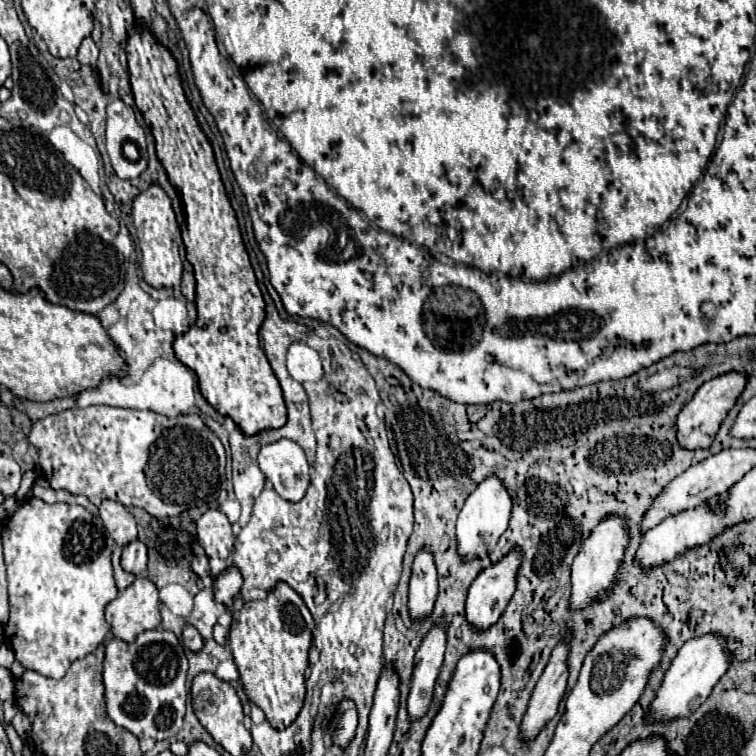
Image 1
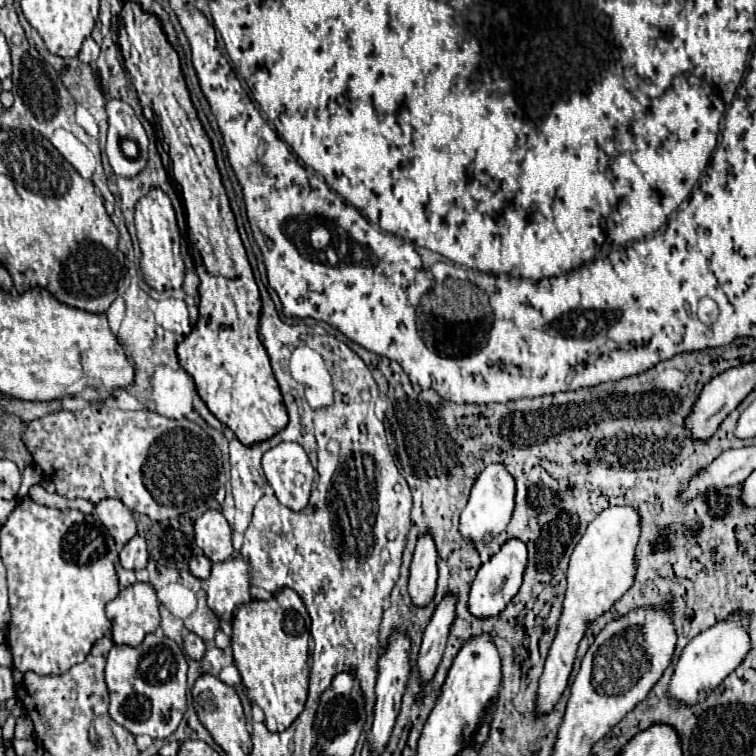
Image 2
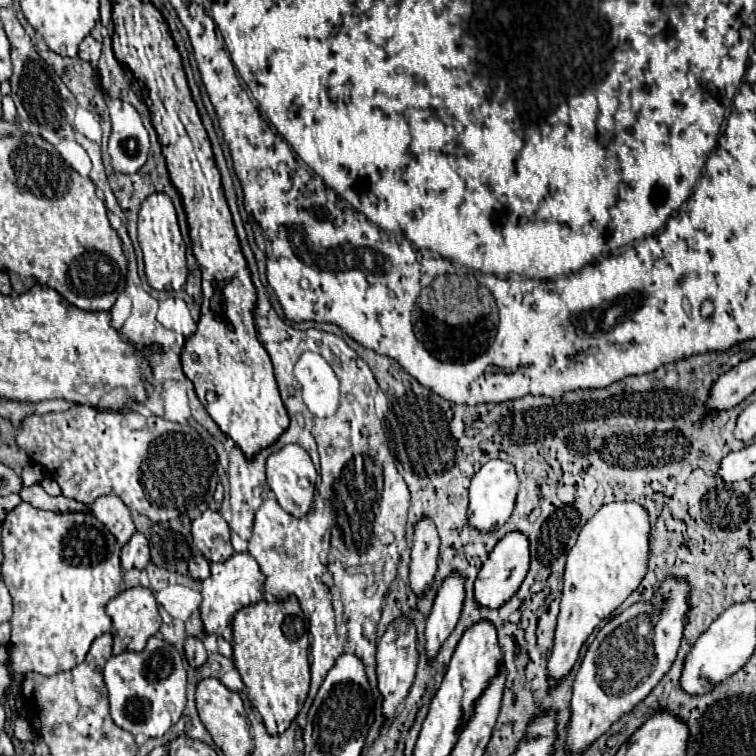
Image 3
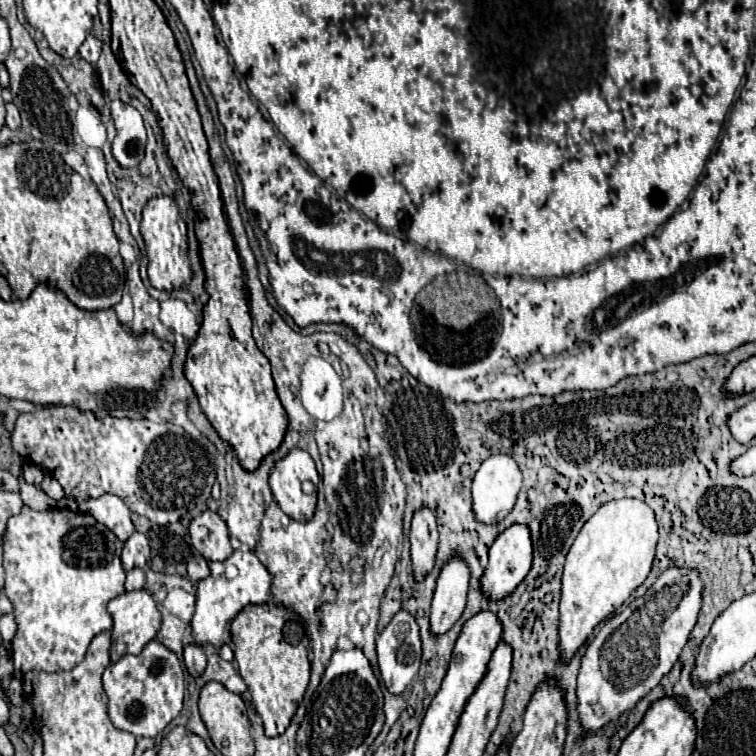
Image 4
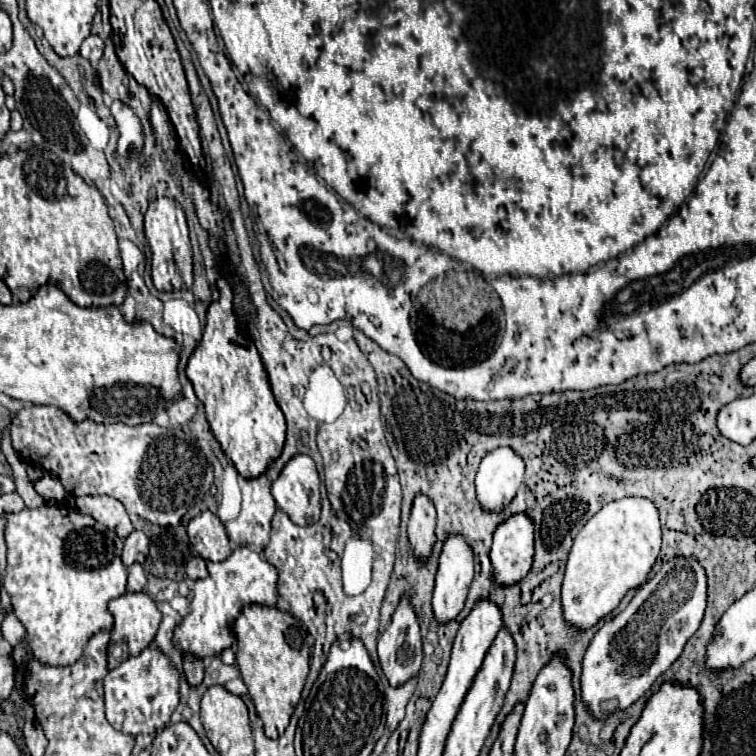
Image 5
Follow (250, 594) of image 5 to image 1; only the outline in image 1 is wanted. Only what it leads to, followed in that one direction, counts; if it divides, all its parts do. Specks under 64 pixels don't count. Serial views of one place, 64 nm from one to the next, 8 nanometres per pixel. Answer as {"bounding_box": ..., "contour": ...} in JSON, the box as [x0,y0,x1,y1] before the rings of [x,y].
{"bounding_box":[212,566,244,608],"contour":[[[228,566],[224,572],[220,572],[220,574],[214,578],[214,586],[212,586],[214,600],[230,608],[232,602],[234,602],[234,598],[236,598],[236,596],[240,594],[240,590],[242,590],[242,584],[244,584],[242,572],[240,572],[236,566]]]}

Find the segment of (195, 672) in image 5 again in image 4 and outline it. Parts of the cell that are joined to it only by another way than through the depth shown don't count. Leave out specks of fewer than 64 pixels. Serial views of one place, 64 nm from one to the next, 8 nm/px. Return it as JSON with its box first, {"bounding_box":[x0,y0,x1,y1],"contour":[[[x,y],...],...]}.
{"bounding_box":[184,644,206,678],"contour":[[[194,644],[184,646],[184,664],[186,664],[192,678],[202,676],[204,670],[206,670],[206,652],[204,652],[204,648],[194,646]]]}

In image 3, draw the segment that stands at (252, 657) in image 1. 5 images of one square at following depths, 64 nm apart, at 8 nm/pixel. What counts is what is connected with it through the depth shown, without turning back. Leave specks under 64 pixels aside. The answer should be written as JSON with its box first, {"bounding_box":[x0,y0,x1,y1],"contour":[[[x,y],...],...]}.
{"bounding_box":[232,598,310,734],"contour":[[[288,598],[284,602],[258,602],[252,606],[242,608],[234,616],[232,624],[234,632],[234,664],[248,688],[248,698],[252,706],[260,712],[264,726],[270,734],[282,734],[290,722],[296,718],[300,712],[310,685],[310,663],[309,663],[309,639],[308,628],[306,628],[306,618],[298,606],[296,598]]]}

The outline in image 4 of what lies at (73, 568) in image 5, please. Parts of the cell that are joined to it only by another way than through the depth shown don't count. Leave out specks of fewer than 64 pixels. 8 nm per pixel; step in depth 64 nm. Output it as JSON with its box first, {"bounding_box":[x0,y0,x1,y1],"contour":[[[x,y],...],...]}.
{"bounding_box":[4,506,126,676],"contour":[[[28,506],[20,514],[8,520],[4,534],[4,572],[6,572],[6,596],[14,606],[14,618],[18,622],[16,638],[12,640],[12,660],[16,676],[28,670],[72,670],[86,654],[90,640],[112,628],[112,616],[106,604],[124,592],[126,572],[120,562],[118,538],[92,516],[72,512],[68,508],[34,512]]]}

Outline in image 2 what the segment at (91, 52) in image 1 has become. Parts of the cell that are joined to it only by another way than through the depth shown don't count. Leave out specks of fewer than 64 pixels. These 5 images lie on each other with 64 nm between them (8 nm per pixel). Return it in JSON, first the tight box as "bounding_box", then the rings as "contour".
{"bounding_box":[78,36,100,66],"contour":[[[88,36],[88,38],[84,40],[84,44],[82,44],[82,50],[80,50],[78,58],[80,58],[82,62],[86,62],[86,64],[90,64],[90,66],[94,66],[94,62],[96,62],[98,54],[100,54],[100,46],[98,46],[98,44]]]}

